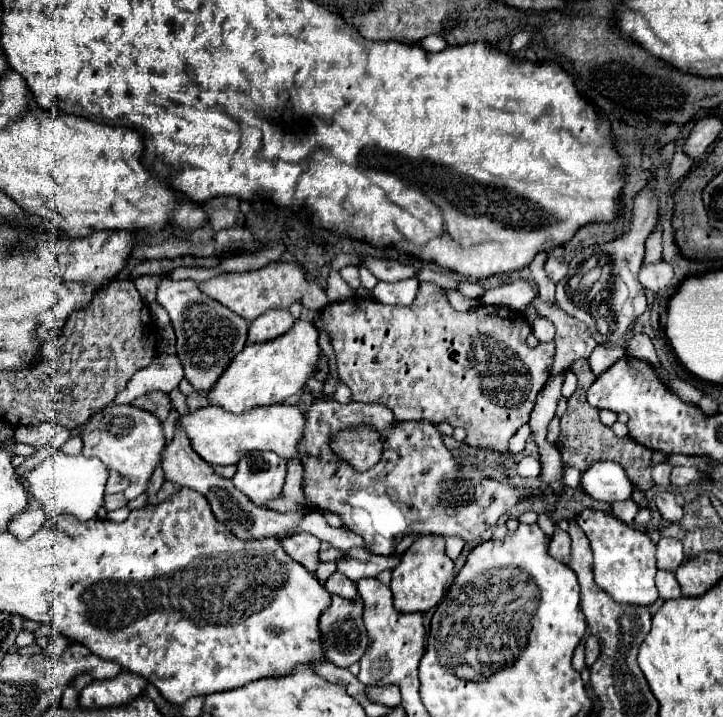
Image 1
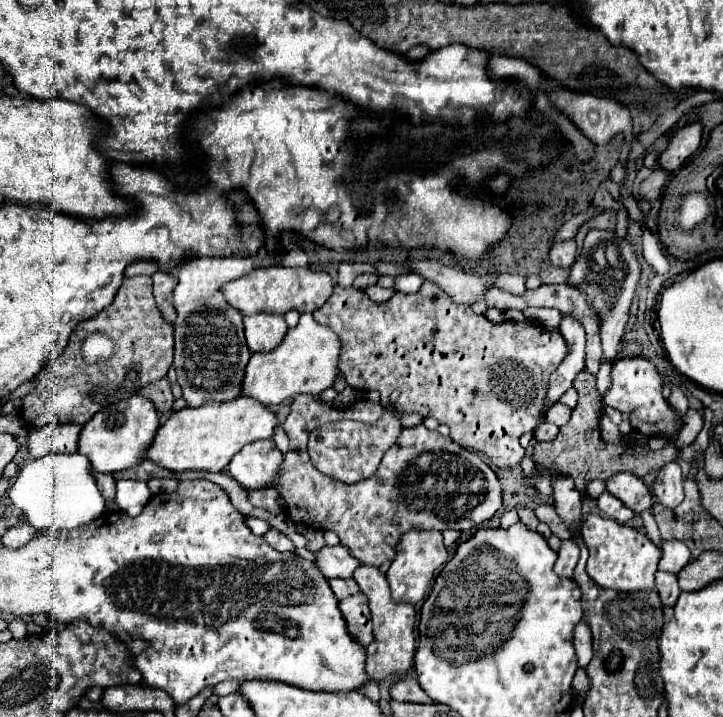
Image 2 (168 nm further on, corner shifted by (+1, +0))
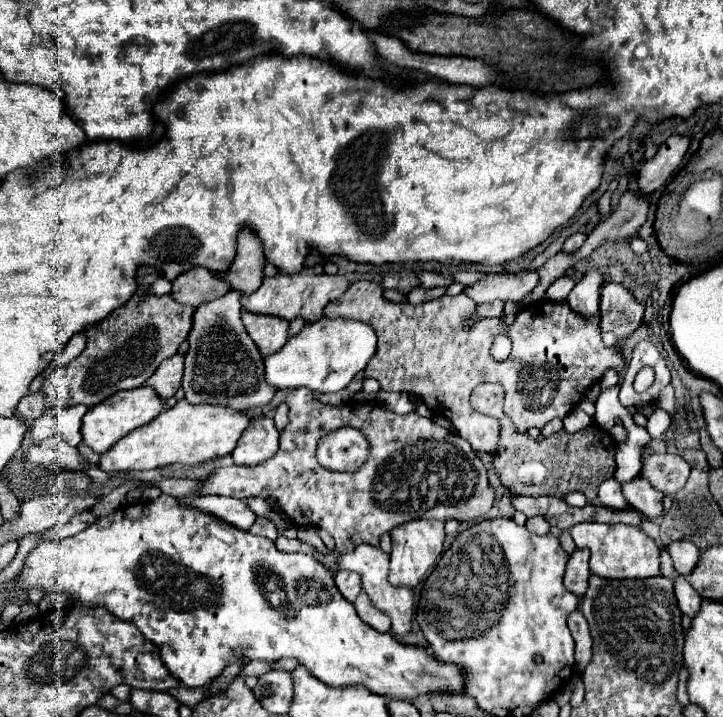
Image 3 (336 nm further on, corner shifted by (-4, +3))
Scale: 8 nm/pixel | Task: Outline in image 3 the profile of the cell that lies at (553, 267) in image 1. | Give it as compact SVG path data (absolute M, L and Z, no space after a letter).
M573 233L567 241L565 241L565 245L563 245L563 251L565 253L571 253L571 251L577 251L581 245L583 245L583 241L587 239L587 235L585 233Z

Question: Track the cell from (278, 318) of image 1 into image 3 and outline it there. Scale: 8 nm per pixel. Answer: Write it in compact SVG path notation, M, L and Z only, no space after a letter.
M243 309L241 321L263 357L277 353L287 343L289 321L285 319L271 317L271 315L255 315Z

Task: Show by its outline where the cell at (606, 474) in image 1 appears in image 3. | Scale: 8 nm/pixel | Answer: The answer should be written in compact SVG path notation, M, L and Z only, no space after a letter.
M635 477L633 481L625 483L623 495L625 495L627 503L635 511L645 515L647 519L655 519L655 517L663 515L663 493L657 491L655 487L651 487L651 483L647 483L645 479Z

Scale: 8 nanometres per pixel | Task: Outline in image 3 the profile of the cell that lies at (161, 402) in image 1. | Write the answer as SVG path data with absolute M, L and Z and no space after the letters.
M173 355L171 359L163 361L159 365L159 371L147 379L147 385L151 385L161 399L173 397L175 391L181 387L181 377L183 377L183 355Z

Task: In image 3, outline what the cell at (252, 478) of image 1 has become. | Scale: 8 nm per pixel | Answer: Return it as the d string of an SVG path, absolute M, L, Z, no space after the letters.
M255 417L251 419L249 427L237 441L231 457L239 465L253 465L263 463L279 449L279 431L269 417Z

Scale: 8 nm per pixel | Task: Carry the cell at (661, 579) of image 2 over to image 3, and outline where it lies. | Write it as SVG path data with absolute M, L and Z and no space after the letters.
M679 575L675 579L675 595L677 595L677 603L679 603L679 609L683 615L697 615L699 609L701 609L701 595L687 583L687 579L683 575Z

